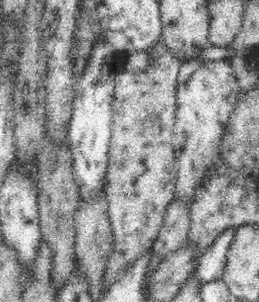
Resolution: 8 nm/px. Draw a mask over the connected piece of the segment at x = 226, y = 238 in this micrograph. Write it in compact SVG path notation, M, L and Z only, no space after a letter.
M236 227L226 228L211 243L207 252L199 257L194 276L201 283L220 280L227 266L227 254L235 236Z

